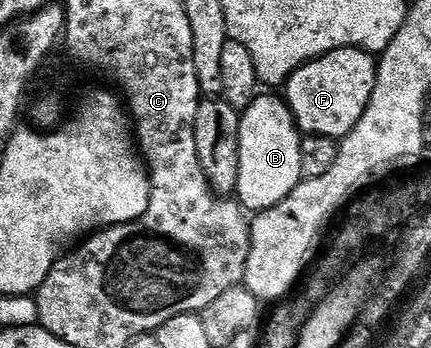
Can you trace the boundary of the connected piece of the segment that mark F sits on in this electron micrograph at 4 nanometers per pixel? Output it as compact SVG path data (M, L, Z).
M358 47L334 49L326 55L320 55L318 59L311 60L310 63L303 64L283 87L283 98L295 117L297 130L305 135L331 137L335 141L340 141L349 135L351 129L359 125L359 117L363 117L371 101L371 93L375 93L377 64L378 60L370 52L360 51Z

